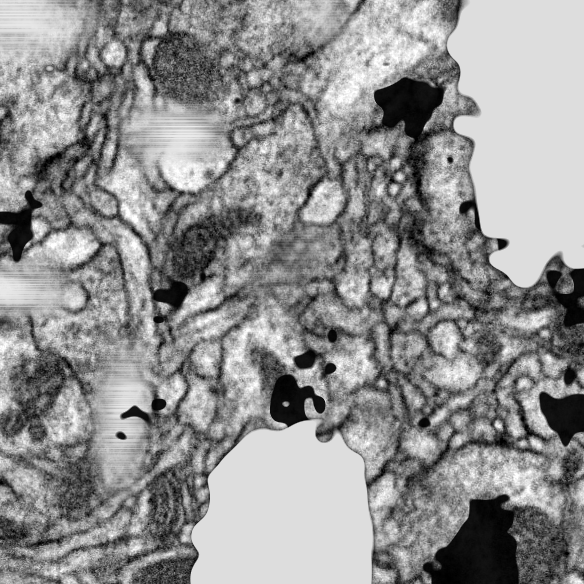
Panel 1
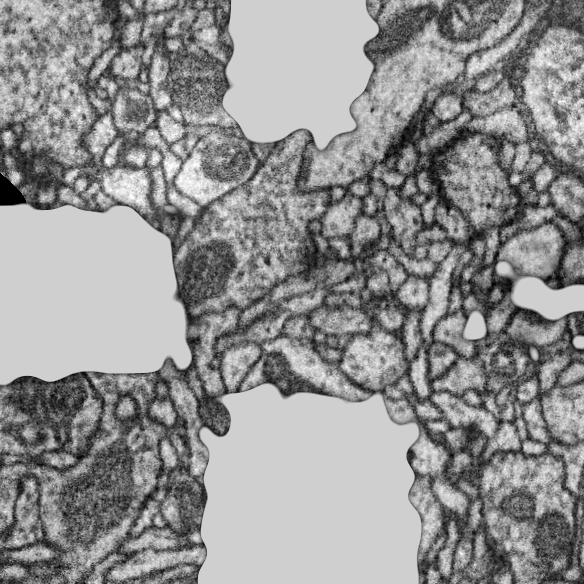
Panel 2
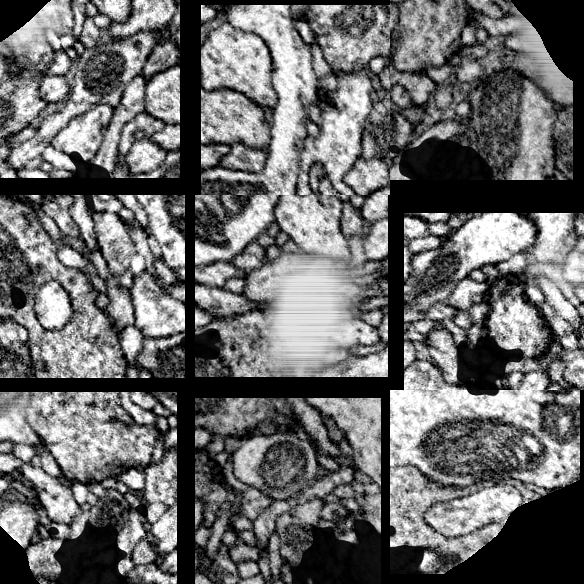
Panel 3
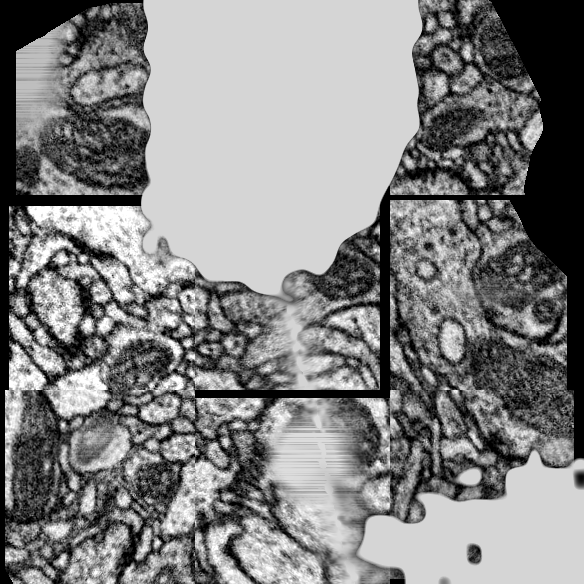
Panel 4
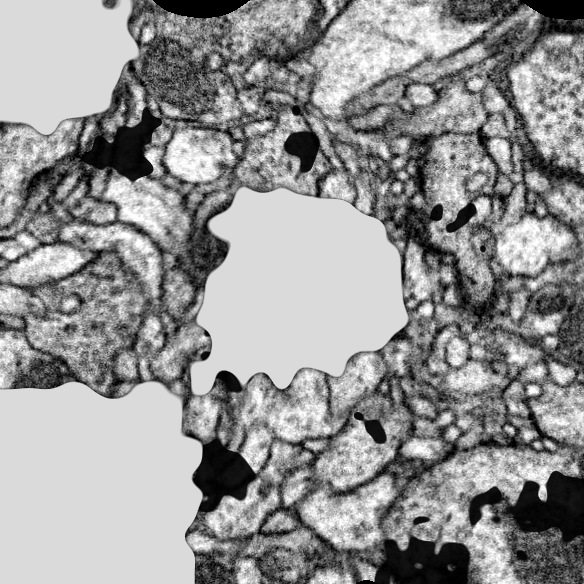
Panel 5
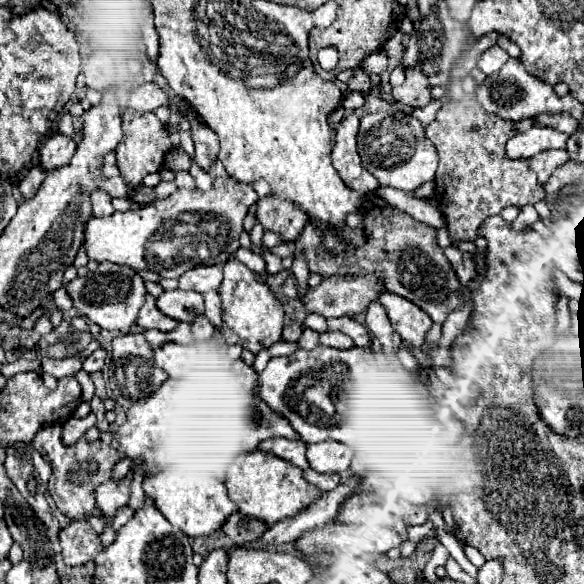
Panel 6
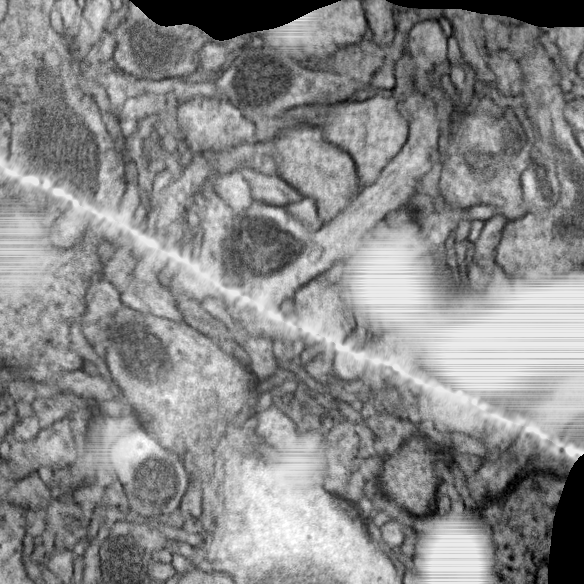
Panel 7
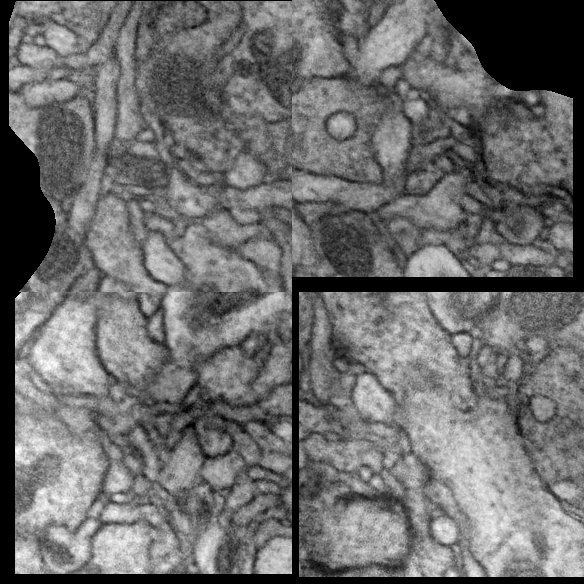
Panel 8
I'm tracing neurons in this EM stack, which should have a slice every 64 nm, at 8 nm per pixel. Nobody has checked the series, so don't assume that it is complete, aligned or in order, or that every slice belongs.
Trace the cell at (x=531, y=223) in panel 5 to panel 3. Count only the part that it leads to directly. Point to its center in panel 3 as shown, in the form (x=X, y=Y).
(x=496, y=235)

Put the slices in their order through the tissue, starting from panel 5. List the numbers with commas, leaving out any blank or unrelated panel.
5, 1, 8, 2, 7, 3, 4, 6

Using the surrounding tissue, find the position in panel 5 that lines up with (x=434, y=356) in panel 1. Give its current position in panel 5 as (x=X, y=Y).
(x=439, y=363)

